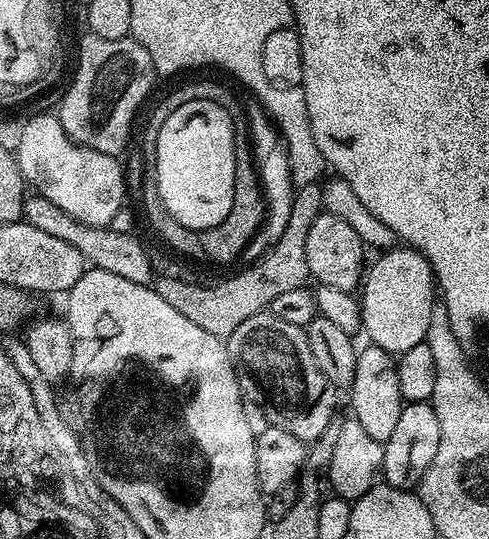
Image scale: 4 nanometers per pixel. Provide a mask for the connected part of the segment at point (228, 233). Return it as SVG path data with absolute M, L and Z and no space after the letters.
M202 79L199 83L186 83L183 87L175 89L171 95L166 95L154 107L154 112L150 115L151 132L157 133L164 125L164 121L176 110L181 103L187 103L193 99L212 99L219 103L228 113L228 117L234 126L234 156L236 157L236 173L234 174L234 196L232 197L232 209L228 209L228 217L220 221L220 225L210 227L201 232L203 256L211 264L230 263L237 260L242 251L263 227L267 217L267 203L263 195L262 182L259 179L259 168L256 166L254 149L251 146L249 121L245 117L245 110L237 94L232 93L226 87L221 87L218 83L209 83Z

